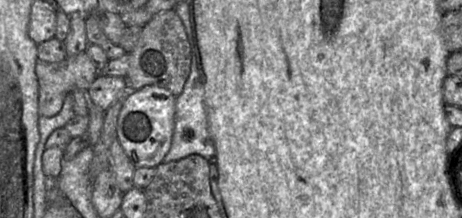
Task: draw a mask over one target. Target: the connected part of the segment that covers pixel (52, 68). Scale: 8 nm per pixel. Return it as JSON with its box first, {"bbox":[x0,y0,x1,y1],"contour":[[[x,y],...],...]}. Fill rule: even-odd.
{"bbox":[36,52,98,115],"contour":[[[85,52],[55,63],[38,59],[36,75],[39,83],[38,113],[56,115],[65,97],[77,89],[87,90],[98,75],[98,69]]]}

